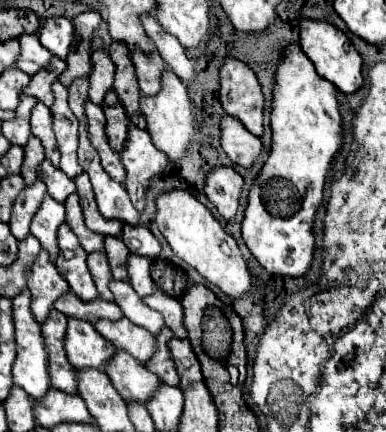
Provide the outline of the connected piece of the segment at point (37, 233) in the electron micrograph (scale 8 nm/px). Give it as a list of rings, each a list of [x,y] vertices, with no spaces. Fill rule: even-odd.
[[[46,195],[42,207],[38,209],[38,213],[32,219],[30,233],[50,253],[52,263],[58,257],[58,227],[62,223],[64,223],[64,205],[54,201],[50,195]]]

